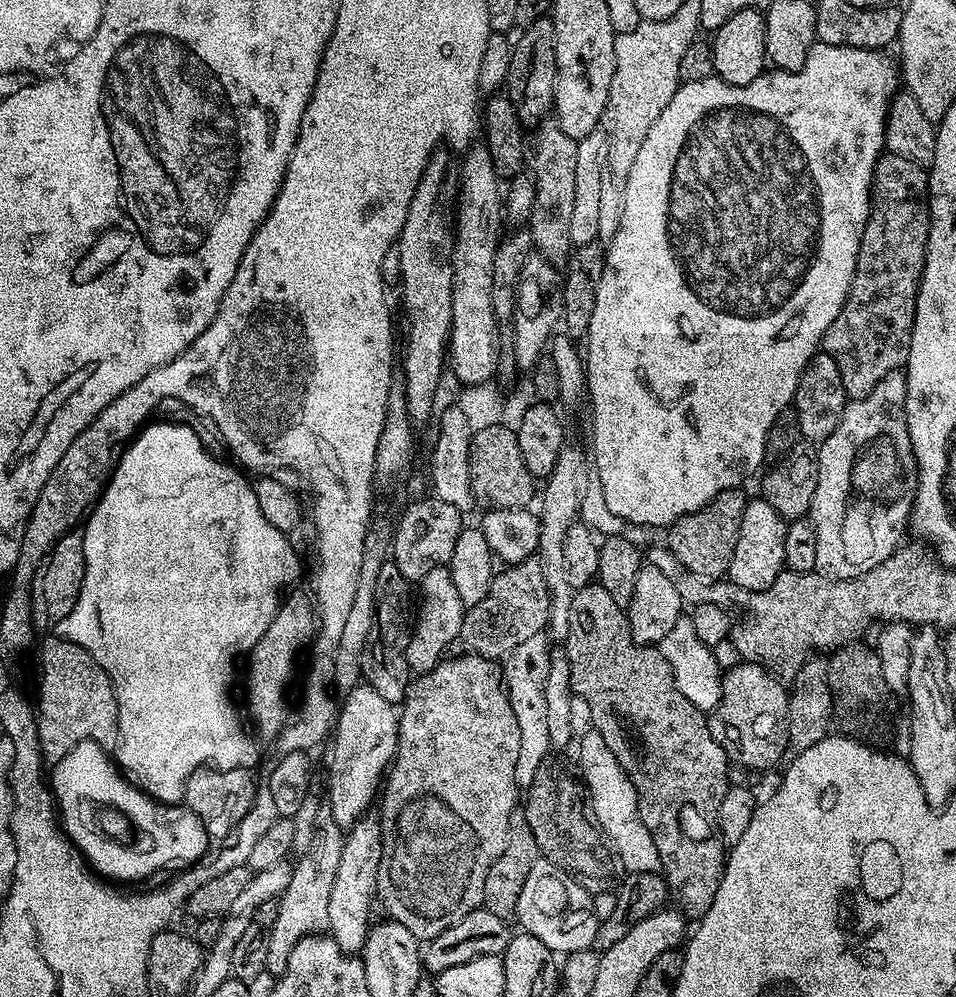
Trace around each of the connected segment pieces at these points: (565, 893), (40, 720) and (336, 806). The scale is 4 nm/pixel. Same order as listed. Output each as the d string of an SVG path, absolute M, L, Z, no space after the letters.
M541 856L533 862L533 866L528 872L528 878L524 882L520 896L518 896L514 920L515 923L520 923L519 927L523 931L538 938L538 942L542 942L553 954L581 952L587 948L592 948L596 943L596 932L600 929L600 920L593 909L593 895L577 883L571 875L561 868L553 866Z
M49 634L44 641L42 640L43 639L41 639L38 644L38 652L40 648L40 701L36 704L36 729L34 729L34 735L40 746L40 755L44 757L49 765L53 766L57 764L60 759L65 758L66 754L68 754L70 750L73 750L74 746L78 746L83 740L107 742L106 740L115 741L117 739L116 692L112 688L112 679L106 674L106 670L82 646L78 646L74 642L64 639L63 636L55 634Z
M361 683L360 687L343 697L336 717L334 739L331 741L333 744L332 761L328 764L328 796L326 792L326 806L331 809L337 826L347 830L371 809L368 807L375 796L377 799L378 789L396 758L398 741L400 722L397 709L386 702L386 698L381 698L378 690Z

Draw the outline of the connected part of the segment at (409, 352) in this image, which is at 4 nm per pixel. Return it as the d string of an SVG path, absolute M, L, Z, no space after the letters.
M437 150L432 153L432 157L428 160L426 170L422 174L422 178L418 182L418 186L414 190L414 198L408 207L406 214L406 222L400 231L400 239L398 241L398 252L400 248L400 284L404 287L404 312L408 315L408 333L404 336L404 377L402 383L404 385L404 393L406 394L406 406L408 413L412 419L413 425L420 426L431 418L432 412L434 416L434 401L436 392L438 391L438 382L441 376L446 372L446 357L448 356L448 346L452 334L452 250L456 242L456 206L458 203L458 185L460 183L460 173L452 168L453 153L448 150Z

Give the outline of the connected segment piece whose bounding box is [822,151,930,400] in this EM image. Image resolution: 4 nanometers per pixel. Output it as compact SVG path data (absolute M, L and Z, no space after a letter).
M885 151L874 170L872 210L860 239L856 273L844 308L830 322L822 341L823 352L838 362L842 386L851 399L870 394L886 374L907 365L929 223L925 165Z

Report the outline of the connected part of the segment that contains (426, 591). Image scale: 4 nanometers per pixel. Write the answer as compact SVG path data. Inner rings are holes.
M447 565L430 570L420 582L418 607L410 646L407 647L407 664L416 674L423 674L437 667L445 655L444 650L460 635L466 611L461 602L454 578L450 576Z

